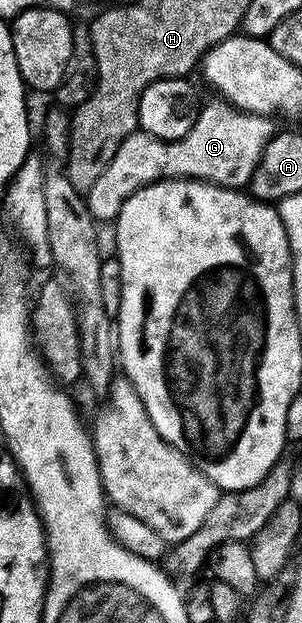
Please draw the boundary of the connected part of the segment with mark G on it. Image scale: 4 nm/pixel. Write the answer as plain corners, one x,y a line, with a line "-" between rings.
223,98
212,99
216,100
210,101
209,104
207,101
201,107
190,134
186,134
182,138
163,140
137,130
124,139
122,146
118,146
118,150
114,150
114,158
110,158
106,170
102,170
102,175
94,181
94,186
90,186
90,190
86,193
88,213
93,220
97,222
115,221
122,206
134,193
146,186
158,183
159,180
204,180
208,184
217,184
219,188
237,190
247,189
251,185
254,170
260,165
262,150
274,134
273,121
267,116
259,116
253,112
241,112

